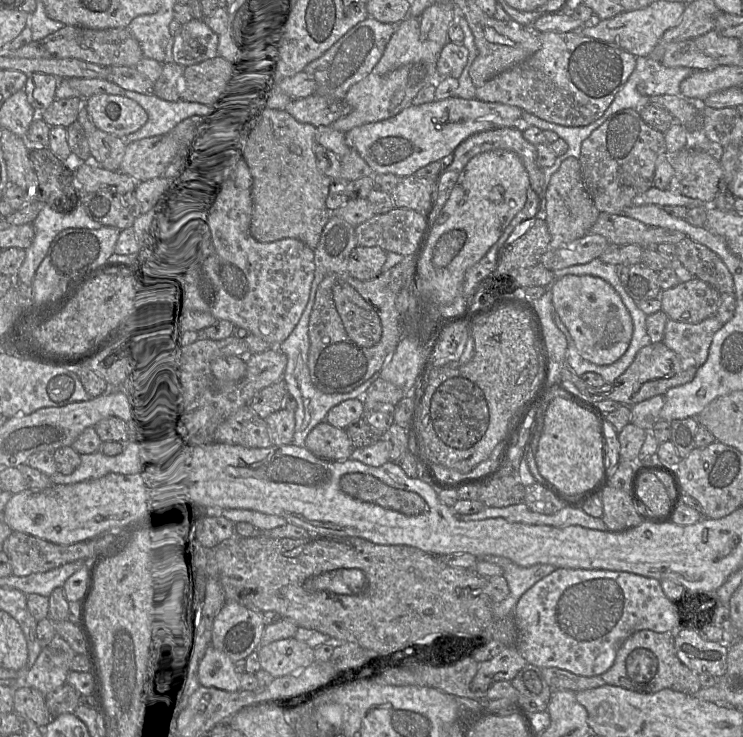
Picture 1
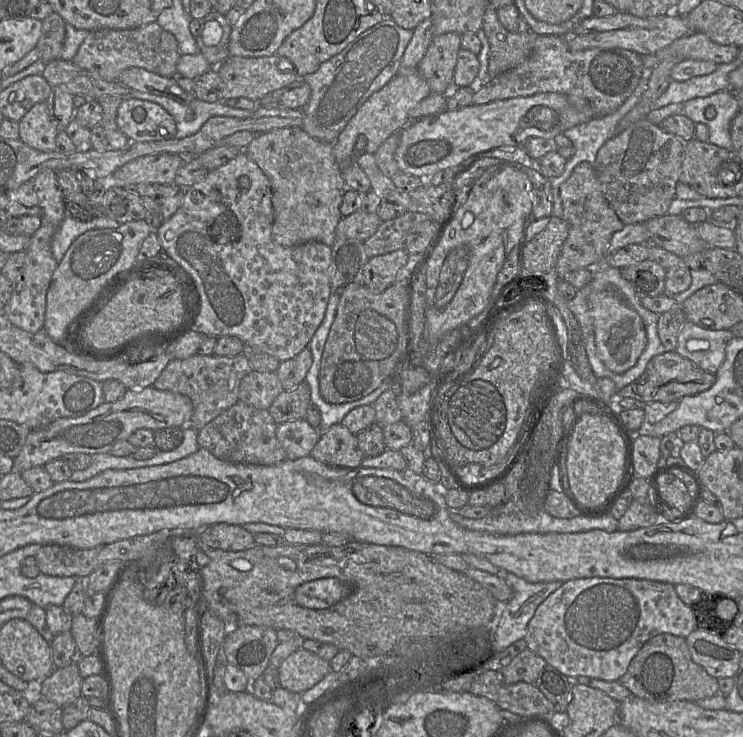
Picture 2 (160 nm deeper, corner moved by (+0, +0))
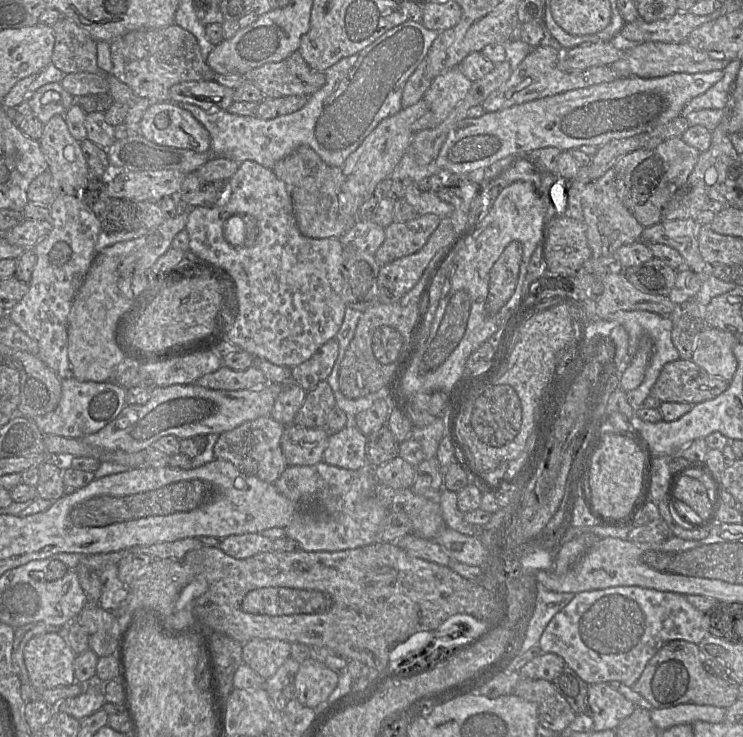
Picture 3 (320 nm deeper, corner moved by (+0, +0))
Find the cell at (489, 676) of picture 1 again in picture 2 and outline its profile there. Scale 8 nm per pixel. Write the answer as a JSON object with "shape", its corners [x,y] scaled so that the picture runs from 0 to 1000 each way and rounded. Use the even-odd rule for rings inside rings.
{"shape":[[[712,881],[696,889],[673,912],[682,928],[707,925],[717,928],[736,902],[734,896]]]}

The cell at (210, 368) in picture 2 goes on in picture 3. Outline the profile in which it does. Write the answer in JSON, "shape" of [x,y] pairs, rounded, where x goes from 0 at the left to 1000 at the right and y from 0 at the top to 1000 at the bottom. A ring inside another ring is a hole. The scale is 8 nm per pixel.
{"shape":[[[297,497],[289,505],[269,512],[262,520],[279,528],[319,531],[350,528],[361,518],[355,507],[343,498],[318,503]]]}

